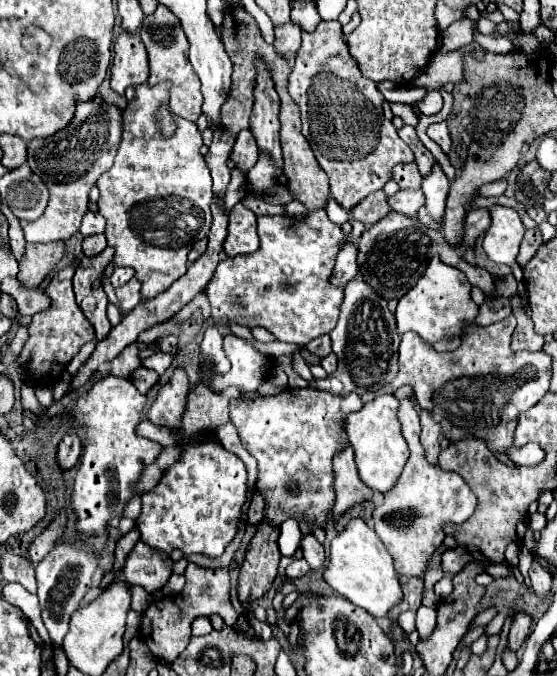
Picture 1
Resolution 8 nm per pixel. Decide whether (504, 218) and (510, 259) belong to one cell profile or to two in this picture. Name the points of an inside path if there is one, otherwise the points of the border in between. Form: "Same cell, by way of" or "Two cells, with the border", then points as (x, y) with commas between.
Same cell, by way of (510, 241)

